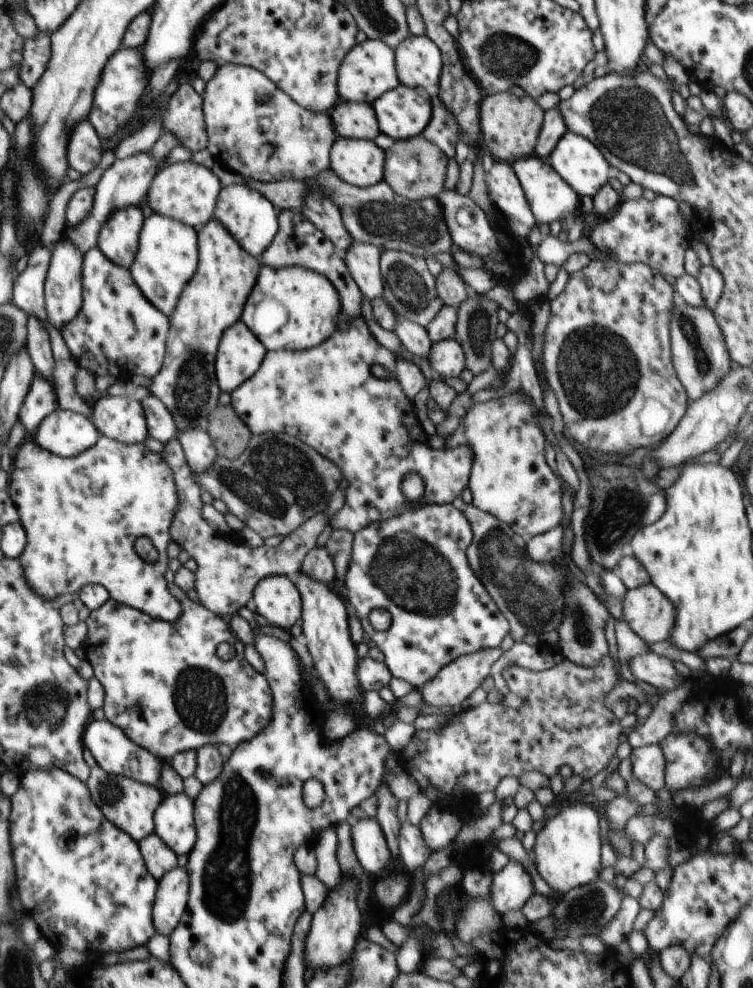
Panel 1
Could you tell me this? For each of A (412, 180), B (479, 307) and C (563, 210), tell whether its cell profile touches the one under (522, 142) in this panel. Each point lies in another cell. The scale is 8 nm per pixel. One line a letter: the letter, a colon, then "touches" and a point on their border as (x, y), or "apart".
A: apart
B: apart
C: touches (521, 157)

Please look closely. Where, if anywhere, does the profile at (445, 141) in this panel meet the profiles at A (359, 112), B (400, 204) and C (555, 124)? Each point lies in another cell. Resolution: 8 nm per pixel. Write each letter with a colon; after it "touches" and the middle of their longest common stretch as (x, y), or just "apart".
A: apart
B: apart
C: apart

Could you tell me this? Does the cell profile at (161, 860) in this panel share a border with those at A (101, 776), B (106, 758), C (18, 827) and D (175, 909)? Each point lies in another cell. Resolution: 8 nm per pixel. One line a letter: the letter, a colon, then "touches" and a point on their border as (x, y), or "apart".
A: touches (146, 836)
B: apart
C: touches (145, 862)
D: touches (167, 871)

